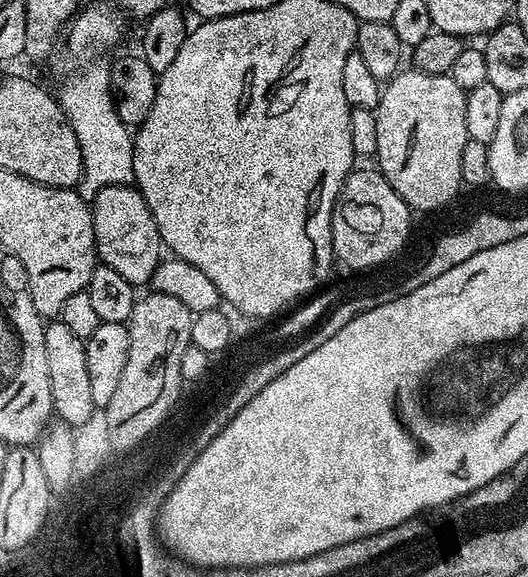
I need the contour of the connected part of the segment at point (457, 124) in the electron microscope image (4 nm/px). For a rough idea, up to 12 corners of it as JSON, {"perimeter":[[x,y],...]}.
{"perimeter":[[405,69],[381,89],[375,157],[405,203],[462,184],[466,92]]}

